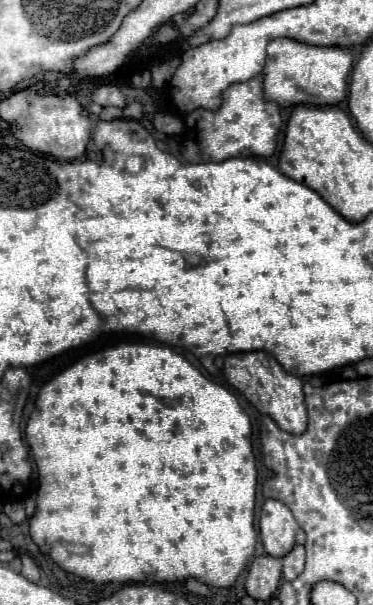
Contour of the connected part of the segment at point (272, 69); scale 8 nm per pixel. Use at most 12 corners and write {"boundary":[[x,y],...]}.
{"boundary":[[293,38],[267,46],[265,100],[335,106],[349,48]]}

